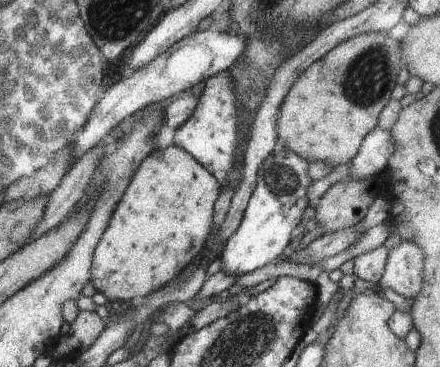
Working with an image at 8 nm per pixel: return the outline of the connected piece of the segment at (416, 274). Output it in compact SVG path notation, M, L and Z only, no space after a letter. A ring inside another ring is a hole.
M406 239L389 251L378 287L387 287L406 298L414 299L423 285L424 251L414 241Z

